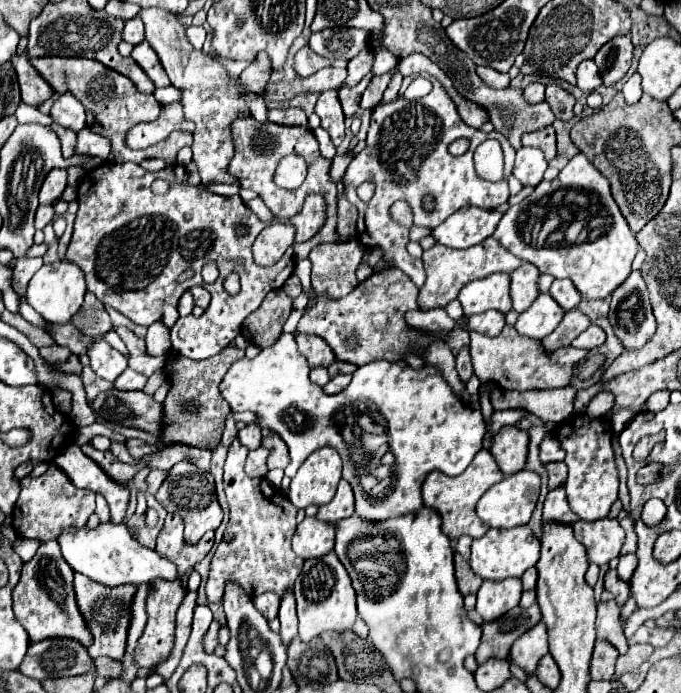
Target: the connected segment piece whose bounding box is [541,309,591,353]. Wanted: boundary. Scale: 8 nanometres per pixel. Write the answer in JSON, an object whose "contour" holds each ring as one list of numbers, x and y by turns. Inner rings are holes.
{"contour":[[579,309,567,311,565,317,563,317,563,321,559,323,559,327,557,327,551,335,547,335,547,337,541,341,541,345,543,345,545,351,553,353,553,351,557,351,557,349,561,349,561,347,571,345,571,341,573,341,577,335,581,335,589,325,591,325,589,317,583,315]]}

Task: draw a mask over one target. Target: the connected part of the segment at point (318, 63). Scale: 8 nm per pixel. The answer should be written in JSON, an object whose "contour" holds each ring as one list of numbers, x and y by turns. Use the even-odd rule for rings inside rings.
{"contour":[[309,47,301,49,301,51,295,55,295,71,297,71,301,77,309,77,309,75,313,75,315,71,327,67,327,63,333,65,333,61,327,61,327,59,315,55]]}

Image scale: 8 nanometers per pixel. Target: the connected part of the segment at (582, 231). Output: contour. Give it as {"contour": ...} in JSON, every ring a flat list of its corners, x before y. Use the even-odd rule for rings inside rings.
{"contour":[[577,153,575,157,571,157,569,163,559,171,559,175,553,181,541,181,535,187,535,191,523,199,523,203,513,205,501,217,493,237,515,257,537,265,541,273,551,271,551,275,557,279,569,277,585,299,605,299,607,295,611,295,629,277,631,263,639,251,639,243,637,243,635,235,631,233,625,217,621,215,617,203,611,197,609,181,587,161,587,157,583,153],[545,207,559,209,555,213,559,217,559,229,553,229,549,235,547,235,547,231,545,231,545,235,541,235,543,227,545,227,545,217,549,213,549,209,545,211]]}

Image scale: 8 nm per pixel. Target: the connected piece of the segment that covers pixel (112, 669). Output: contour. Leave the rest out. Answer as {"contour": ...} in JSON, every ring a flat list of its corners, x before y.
{"contour":[[100,656,95,658,95,667,97,667,97,673,101,677,117,677,119,669,121,669,121,663,111,659,111,657]]}

